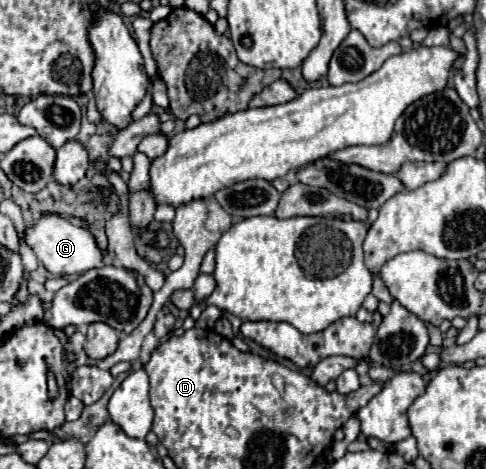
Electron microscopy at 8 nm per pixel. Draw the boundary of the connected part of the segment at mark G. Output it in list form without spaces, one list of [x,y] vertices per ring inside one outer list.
[[[42,215],[32,221],[30,227],[24,227],[24,241],[36,253],[38,261],[52,275],[78,275],[86,273],[94,267],[102,267],[102,253],[92,237],[92,233],[84,227],[72,225],[60,215]]]

